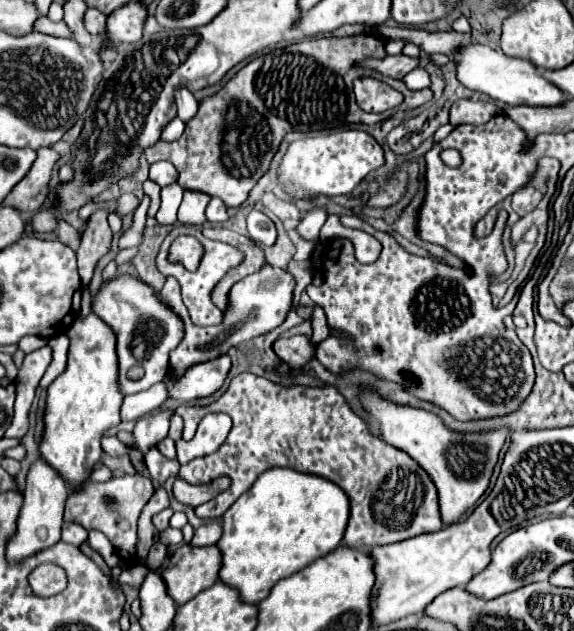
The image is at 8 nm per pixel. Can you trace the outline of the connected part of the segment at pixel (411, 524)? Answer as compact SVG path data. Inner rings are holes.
M248 372L234 376L220 400L208 406L176 408L176 414L184 420L182 438L192 438L198 422L208 412L224 412L232 416L228 440L214 454L190 460L180 468L178 476L188 484L208 484L226 474L232 484L220 496L196 506L194 512L198 518L220 520L228 506L236 502L264 470L272 466L288 466L298 472L332 480L348 494L350 520L342 538L342 544L346 546L372 548L442 528L436 488L428 474L424 474L408 454L374 436L368 430L368 424L350 410L344 396L334 386L284 388Z

